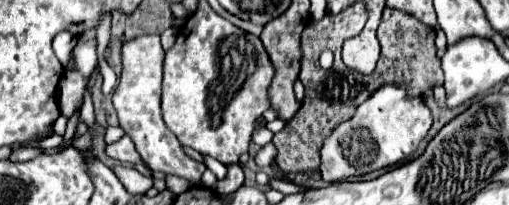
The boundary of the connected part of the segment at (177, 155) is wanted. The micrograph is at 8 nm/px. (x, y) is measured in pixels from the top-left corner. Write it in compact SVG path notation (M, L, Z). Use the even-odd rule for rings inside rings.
M140 35L122 45L122 77L114 91L114 109L120 119L120 127L134 141L136 151L148 163L152 171L180 175L192 183L198 183L204 167L202 163L188 157L176 139L176 135L164 125L160 113L160 91L162 91L162 65L164 49L158 35Z

